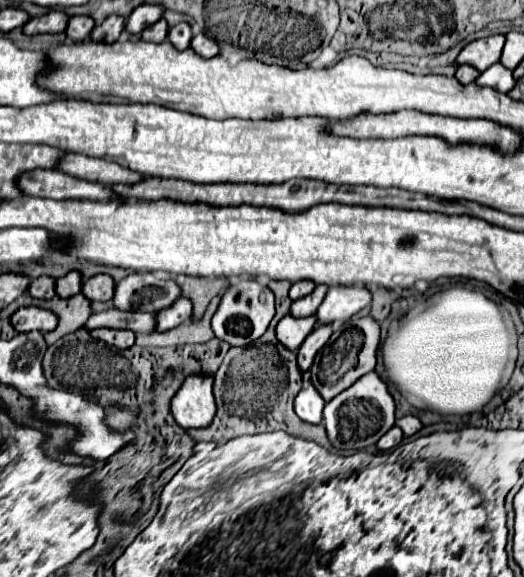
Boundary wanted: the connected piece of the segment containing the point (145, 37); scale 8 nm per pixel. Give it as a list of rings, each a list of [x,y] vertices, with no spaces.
[[[160,19],[160,21],[156,21],[154,25],[150,25],[150,27],[146,27],[144,31],[142,31],[142,41],[152,41],[152,43],[162,43],[162,41],[166,41],[166,35],[168,35],[168,25],[166,25],[166,21],[164,19]]]

